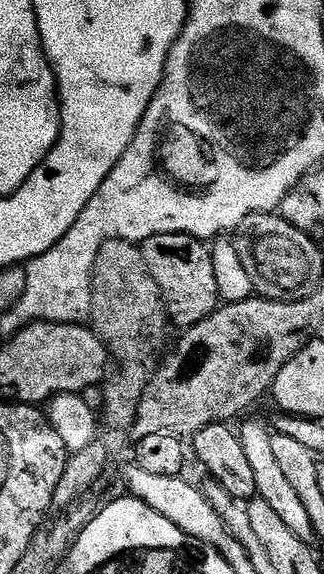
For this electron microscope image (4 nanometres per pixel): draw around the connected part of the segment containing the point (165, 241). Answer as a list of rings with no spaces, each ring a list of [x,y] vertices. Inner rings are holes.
[[[156,234],[141,241],[144,262],[160,286],[160,294],[166,303],[166,314],[171,325],[178,330],[189,330],[220,307],[216,286],[216,270],[212,266],[212,251],[203,241],[188,234]]]

